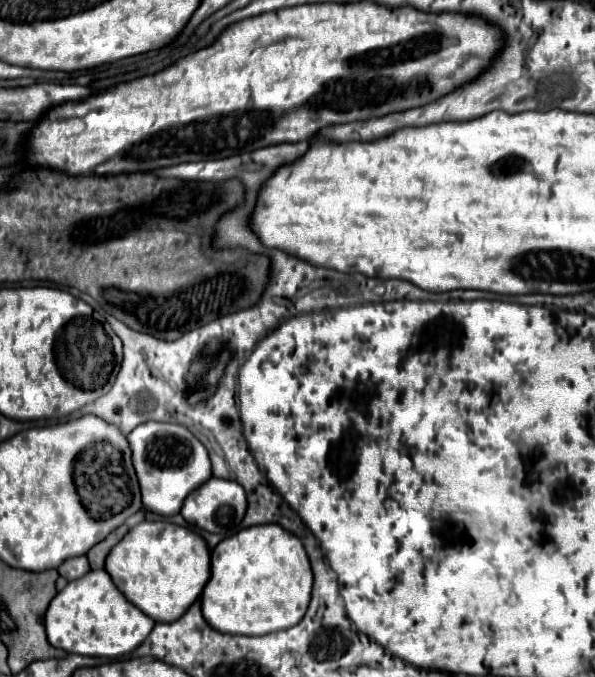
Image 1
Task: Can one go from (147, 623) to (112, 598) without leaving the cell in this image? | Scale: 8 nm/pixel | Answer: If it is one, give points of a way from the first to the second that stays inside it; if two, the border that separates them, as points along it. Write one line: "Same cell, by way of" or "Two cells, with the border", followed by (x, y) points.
Same cell, by way of (140, 618), (130, 623)

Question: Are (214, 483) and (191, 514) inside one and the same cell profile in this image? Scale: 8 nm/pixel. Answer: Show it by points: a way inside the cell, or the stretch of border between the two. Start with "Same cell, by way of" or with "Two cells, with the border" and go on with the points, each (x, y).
Same cell, by way of (207, 498), (197, 514)

